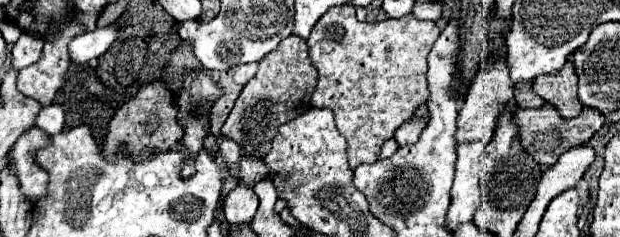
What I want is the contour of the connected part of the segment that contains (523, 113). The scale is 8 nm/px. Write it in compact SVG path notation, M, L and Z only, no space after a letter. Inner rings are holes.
M544 104L540 108L528 108L528 110L516 110L514 116L512 116L512 122L518 126L518 132L520 132L520 144L524 146L524 150L534 156L534 160L538 164L546 164L546 166L552 166L560 154L568 152L570 148L574 146L582 146L586 144L604 124L604 116L598 112L598 110L592 110L592 108L584 108L582 114L578 118L572 118L572 120L564 120L560 118L560 114L556 114L556 108ZM540 124L546 124L546 128L542 126L542 132L540 132ZM550 124L554 124L554 128L558 130L550 130Z

